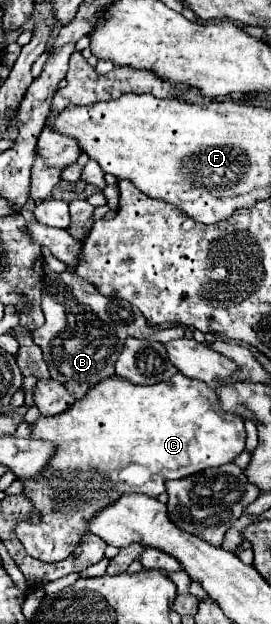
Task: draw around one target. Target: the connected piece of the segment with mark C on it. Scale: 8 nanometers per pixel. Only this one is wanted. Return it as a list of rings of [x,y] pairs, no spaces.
[[[174,374],[170,382],[158,382],[152,386],[136,386],[120,376],[104,378],[62,414],[54,418],[40,416],[34,424],[30,424],[30,436],[52,442],[54,456],[46,464],[46,470],[34,478],[20,480],[24,486],[22,496],[34,502],[40,522],[20,522],[16,526],[16,536],[26,552],[42,562],[66,560],[90,532],[88,522],[120,496],[138,492],[158,498],[166,490],[166,480],[190,476],[194,472],[232,462],[244,450],[246,442],[244,422],[236,414],[220,410],[214,390],[210,390],[204,382],[186,378],[184,374]]]

